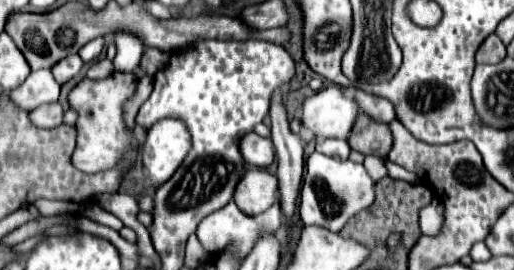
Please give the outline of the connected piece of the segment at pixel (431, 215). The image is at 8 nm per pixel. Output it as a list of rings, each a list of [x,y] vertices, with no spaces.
[[[433,197],[429,207],[423,207],[419,213],[419,227],[423,235],[437,237],[441,233],[444,222],[444,204],[439,197]]]

